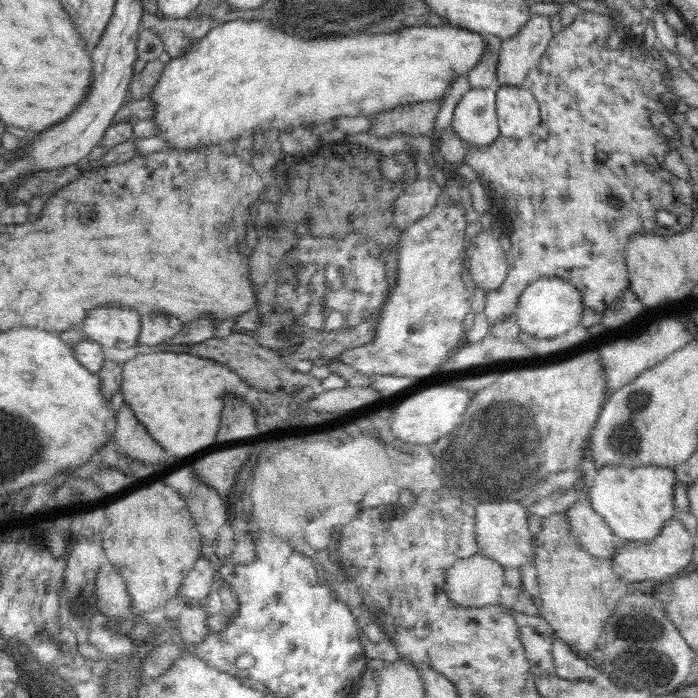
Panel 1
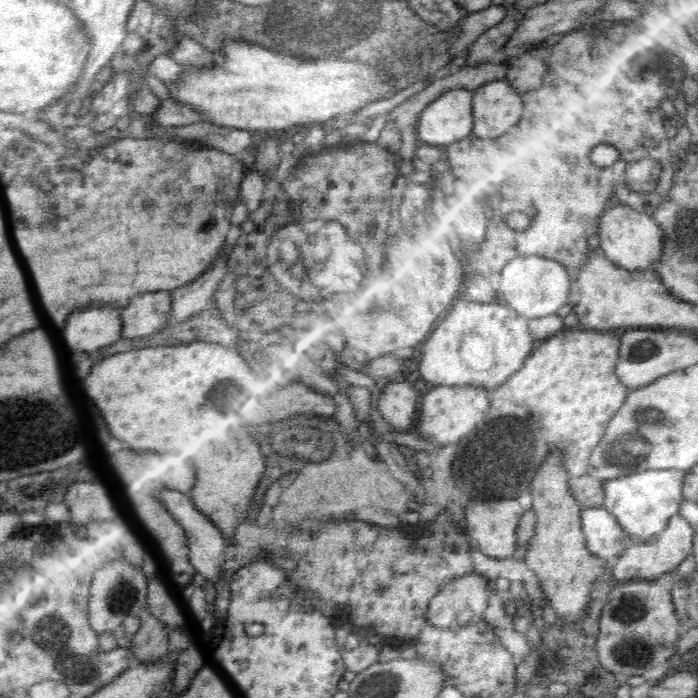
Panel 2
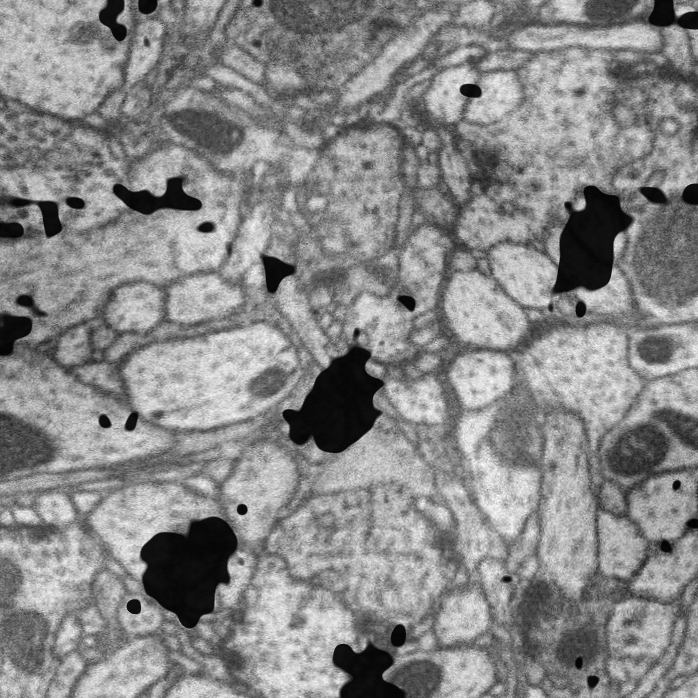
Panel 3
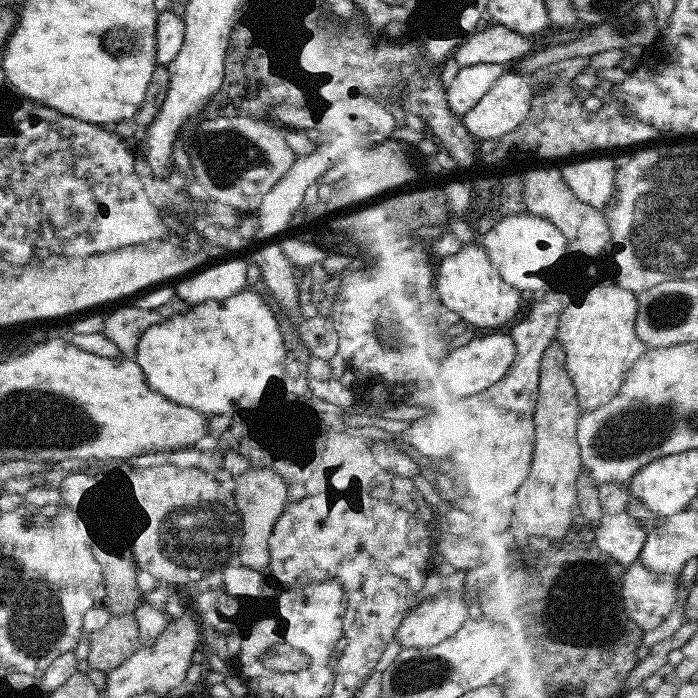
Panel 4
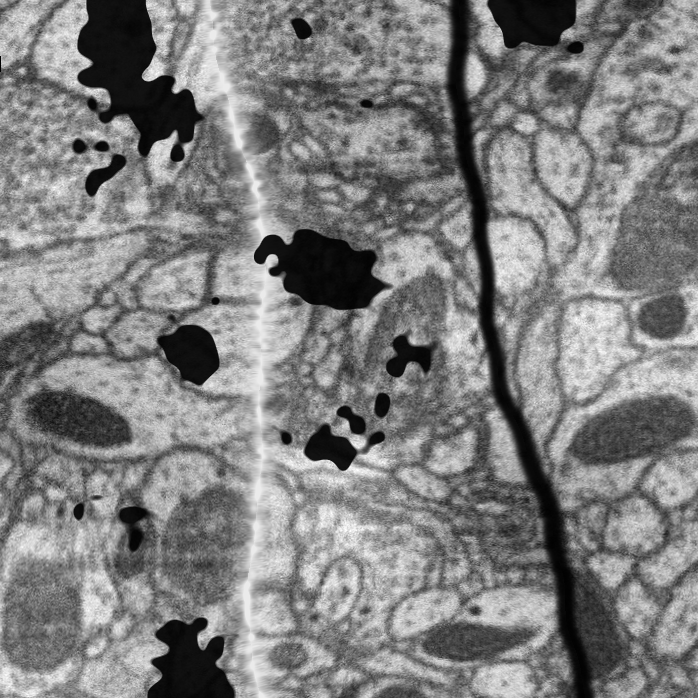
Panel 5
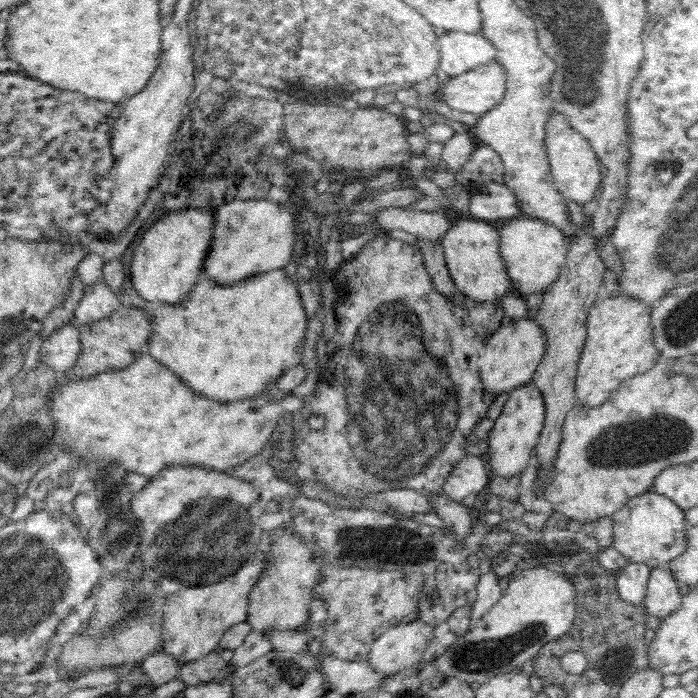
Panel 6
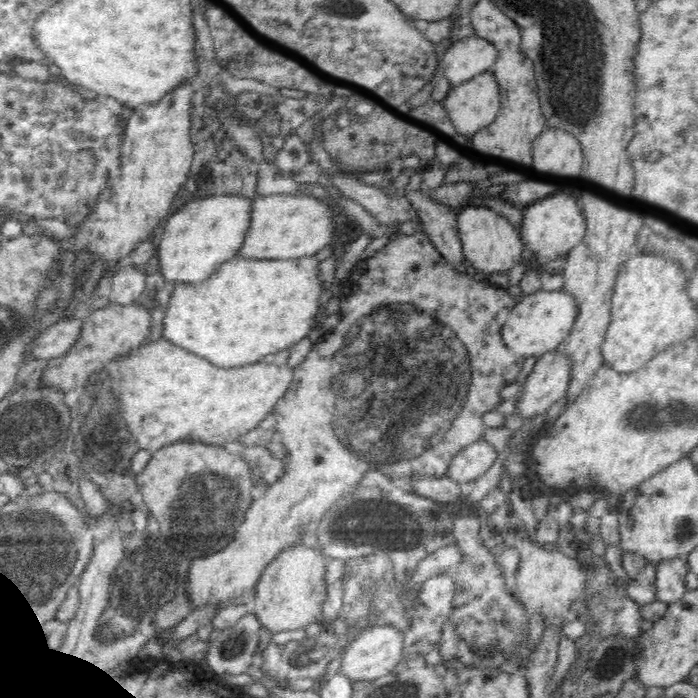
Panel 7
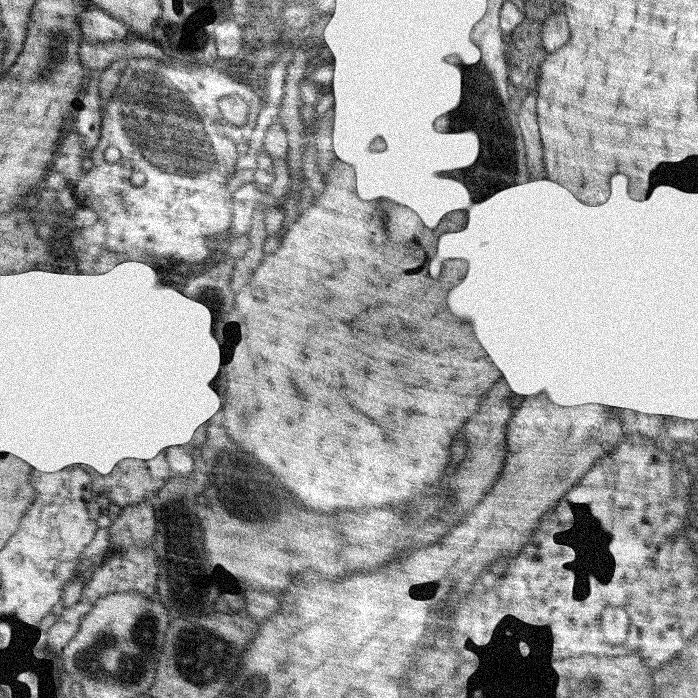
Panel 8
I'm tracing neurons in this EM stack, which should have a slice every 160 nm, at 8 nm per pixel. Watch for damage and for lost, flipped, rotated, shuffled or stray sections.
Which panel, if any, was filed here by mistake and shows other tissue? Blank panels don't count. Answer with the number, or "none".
8

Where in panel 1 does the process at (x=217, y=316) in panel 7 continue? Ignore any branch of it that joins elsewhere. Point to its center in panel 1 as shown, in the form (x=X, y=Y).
(x=179, y=395)

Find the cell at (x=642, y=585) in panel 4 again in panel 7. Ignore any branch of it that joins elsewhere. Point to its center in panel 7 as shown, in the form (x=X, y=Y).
(x=672, y=573)

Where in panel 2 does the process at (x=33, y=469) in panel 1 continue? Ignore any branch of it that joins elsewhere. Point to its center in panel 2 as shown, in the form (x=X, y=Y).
(x=51, y=401)

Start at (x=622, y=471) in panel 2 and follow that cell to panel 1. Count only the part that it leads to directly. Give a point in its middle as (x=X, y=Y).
(x=662, y=417)

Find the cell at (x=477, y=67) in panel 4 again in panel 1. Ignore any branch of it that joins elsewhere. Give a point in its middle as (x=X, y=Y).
(x=478, y=118)

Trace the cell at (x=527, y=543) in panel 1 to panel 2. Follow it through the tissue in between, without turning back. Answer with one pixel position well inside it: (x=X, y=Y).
(x=493, y=522)

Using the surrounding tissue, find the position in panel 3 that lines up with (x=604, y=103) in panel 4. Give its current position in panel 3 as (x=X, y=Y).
(x=603, y=100)

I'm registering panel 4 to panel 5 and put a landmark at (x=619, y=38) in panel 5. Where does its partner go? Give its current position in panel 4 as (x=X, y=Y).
(x=624, y=56)

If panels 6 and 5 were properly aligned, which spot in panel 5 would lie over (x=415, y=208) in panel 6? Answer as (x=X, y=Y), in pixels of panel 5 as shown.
(x=445, y=199)

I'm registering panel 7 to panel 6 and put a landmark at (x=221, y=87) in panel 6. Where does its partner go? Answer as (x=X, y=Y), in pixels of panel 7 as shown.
(x=239, y=89)

